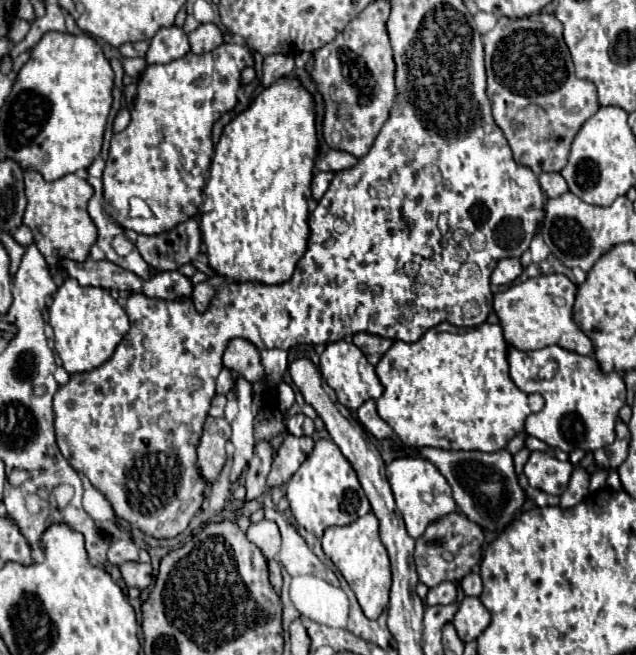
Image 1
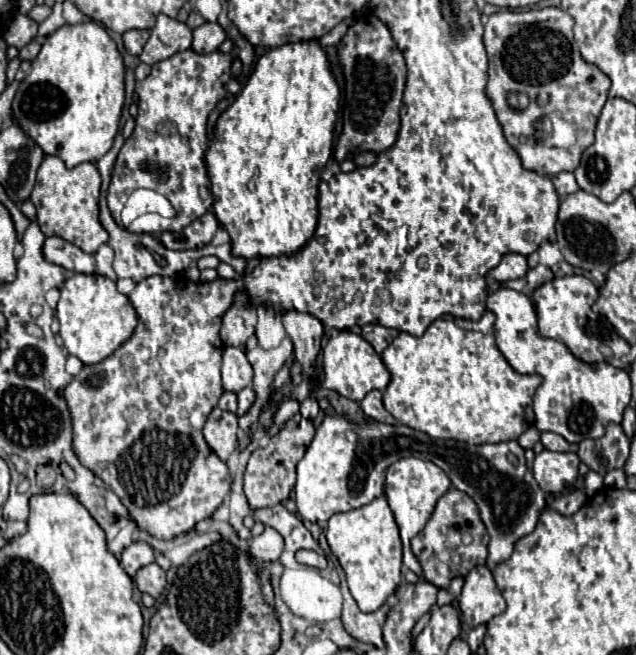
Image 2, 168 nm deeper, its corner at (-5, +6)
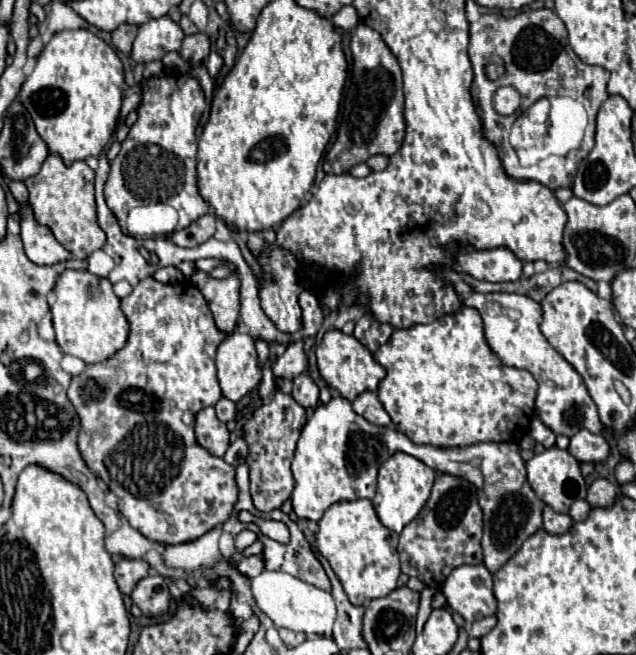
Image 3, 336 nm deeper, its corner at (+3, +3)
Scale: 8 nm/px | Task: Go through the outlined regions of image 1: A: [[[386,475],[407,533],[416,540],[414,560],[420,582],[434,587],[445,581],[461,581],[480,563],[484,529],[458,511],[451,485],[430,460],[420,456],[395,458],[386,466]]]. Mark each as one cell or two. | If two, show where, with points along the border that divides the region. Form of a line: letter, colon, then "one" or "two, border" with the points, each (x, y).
A: two, border (457, 511), (455, 510), (433, 521), (416, 541)

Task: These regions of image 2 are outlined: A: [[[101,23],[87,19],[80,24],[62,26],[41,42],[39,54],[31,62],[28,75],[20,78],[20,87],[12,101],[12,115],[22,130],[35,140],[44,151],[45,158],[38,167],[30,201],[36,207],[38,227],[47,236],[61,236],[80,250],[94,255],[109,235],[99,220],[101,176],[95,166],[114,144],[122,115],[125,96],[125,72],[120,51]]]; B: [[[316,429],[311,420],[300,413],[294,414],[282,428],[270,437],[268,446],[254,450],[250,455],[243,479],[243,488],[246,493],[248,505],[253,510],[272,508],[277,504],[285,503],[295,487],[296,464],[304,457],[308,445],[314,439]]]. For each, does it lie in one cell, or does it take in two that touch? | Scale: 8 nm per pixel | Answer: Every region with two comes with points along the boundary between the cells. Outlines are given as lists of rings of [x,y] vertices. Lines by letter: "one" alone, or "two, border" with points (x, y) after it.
A: two, border (45, 155), (56, 155), (69, 168), (84, 161), (92, 161), (94, 163)
B: one

